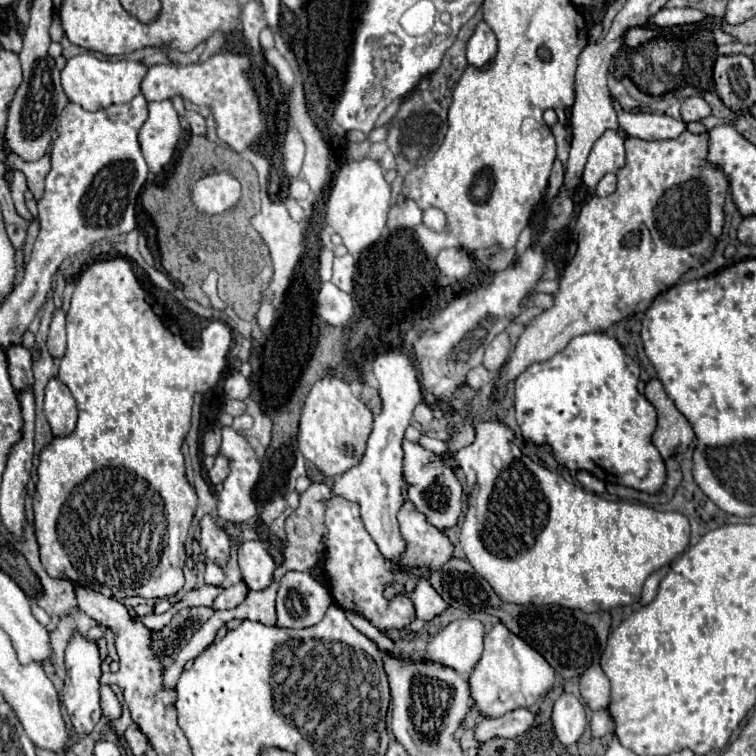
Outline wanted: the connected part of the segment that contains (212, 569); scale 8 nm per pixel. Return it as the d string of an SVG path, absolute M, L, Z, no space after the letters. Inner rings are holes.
M207 562L207 568L205 568L205 584L219 586L223 580L225 580L225 568L219 566L217 562Z

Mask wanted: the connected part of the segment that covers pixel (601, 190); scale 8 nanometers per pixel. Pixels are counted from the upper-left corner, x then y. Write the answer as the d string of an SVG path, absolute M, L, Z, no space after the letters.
M605 174L599 184L595 186L595 194L597 196L609 196L611 192L615 192L617 188L617 176L615 174Z

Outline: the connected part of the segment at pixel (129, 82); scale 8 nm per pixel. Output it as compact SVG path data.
M79 54L67 60L61 70L61 84L67 98L85 110L101 110L113 104L127 104L141 92L143 76L147 74L147 66L131 60L107 60L97 58L95 54Z

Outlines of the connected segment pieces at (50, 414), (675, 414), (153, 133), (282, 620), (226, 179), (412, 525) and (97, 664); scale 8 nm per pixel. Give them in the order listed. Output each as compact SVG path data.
M57 378L49 380L45 388L45 416L51 424L53 436L69 436L77 424L77 404L69 388Z
M657 378L647 382L645 398L657 410L659 426L653 432L653 444L657 446L661 456L669 458L675 454L683 454L695 438L689 420L677 410L673 400L669 400L669 396L663 390L663 384Z
M171 100L149 102L149 118L139 130L139 142L151 172L159 174L171 162L179 136L179 116Z
M287 572L277 592L277 626L307 628L323 620L331 604L329 590L309 572Z
M209 170L195 182L191 200L203 214L223 214L237 208L241 182L229 170Z
M405 502L399 510L401 534L407 540L407 552L397 560L407 566L429 566L441 568L453 552L453 544L449 538L427 524L425 516L419 514L411 502Z
M75 634L73 642L69 644L65 652L65 666L67 666L67 678L63 688L63 704L67 714L71 716L71 724L79 734L89 734L99 718L101 718L101 706L99 706L99 678L101 678L101 658L97 644L89 642L85 636Z

